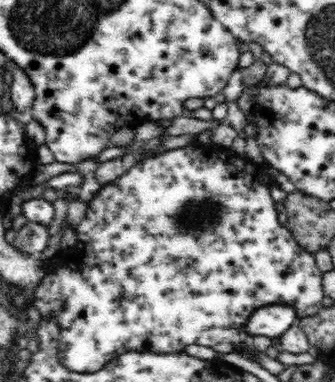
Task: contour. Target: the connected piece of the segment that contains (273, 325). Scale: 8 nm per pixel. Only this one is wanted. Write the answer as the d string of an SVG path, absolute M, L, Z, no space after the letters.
M292 305L260 306L248 316L244 332L248 333L250 338L260 335L275 341L291 326L298 324L299 319Z

